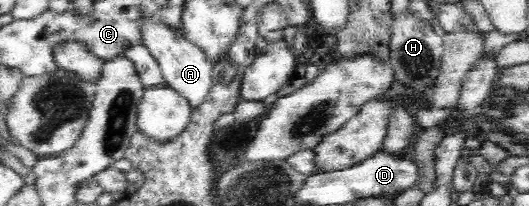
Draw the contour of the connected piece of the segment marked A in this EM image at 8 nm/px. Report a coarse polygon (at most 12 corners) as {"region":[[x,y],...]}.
{"region":[[154,19],[143,22],[146,48],[167,86],[192,111],[215,85],[206,55]]}

